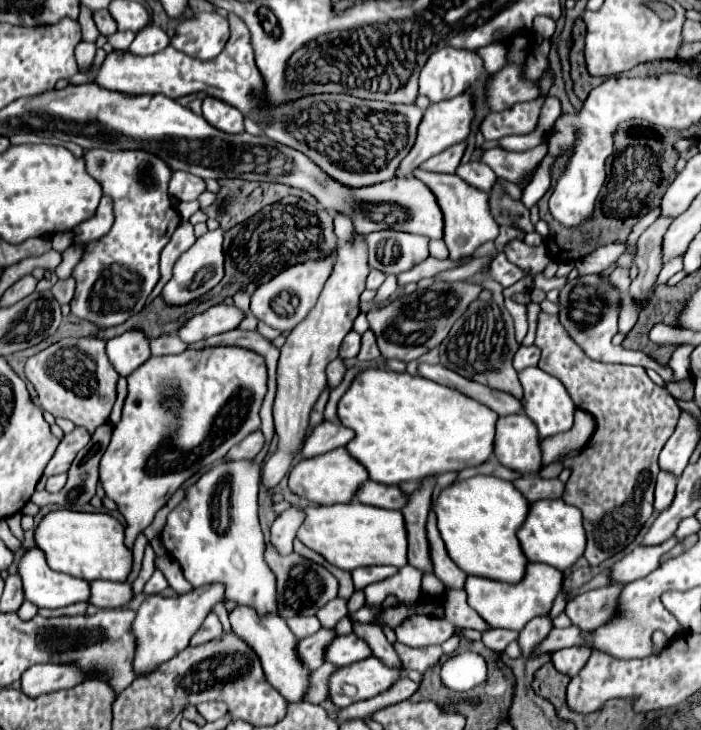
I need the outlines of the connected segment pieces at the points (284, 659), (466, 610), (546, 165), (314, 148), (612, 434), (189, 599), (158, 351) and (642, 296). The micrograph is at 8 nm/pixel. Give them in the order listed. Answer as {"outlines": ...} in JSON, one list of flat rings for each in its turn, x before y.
{"outlines":[[[241,604,229,612,229,620,231,620,233,632,237,636,245,638,245,642,253,648,253,652,257,652,257,656,261,660,261,668,263,668,269,684,273,688,277,688,287,702,301,702,301,698,307,690,309,670,297,658,297,638,289,630,287,622,279,616,257,616,257,612,253,612,253,608,245,608]],[[449,590,447,598,445,598,445,610,447,616,443,620,447,620,447,624,451,628,461,628,461,630,479,630,479,632,489,632,489,624,485,624,485,620,481,620,481,616,477,616,477,612,473,612,473,608,469,608,467,604,467,596,463,590]],[[545,156,543,162,539,164,539,168,535,170,535,176,533,176,533,180,529,182,529,186,523,188,521,202,523,202,527,208,531,208,533,204,537,204,537,202,543,198,543,194,549,190,549,186,551,186,551,176,549,176,549,172,551,172,551,166,553,166,555,158,557,158,557,156]],[[347,94,305,96,293,100,293,104,285,104,285,108,273,110,275,112,269,112,269,118,279,118,279,122,261,124,263,134,307,154,331,178,351,188,395,178,401,160,415,144,417,126,423,116,415,104,373,102]],[[541,312,537,318,537,334,535,334,535,346,541,348,541,360,539,368,549,372,551,376,559,378,563,386,567,388,571,400,575,402,577,408,587,410,595,422,595,434,591,440,583,446,583,450,567,458,563,462,563,468,571,470,571,476,565,484,565,504,577,506,583,514,583,524,585,524,585,536,587,536,587,548,585,548,585,558,591,566,601,564,603,560,615,556,623,548,627,548,639,530,645,526,645,522,653,514,653,490,655,490,655,480,659,472,659,452,669,440,669,436,675,430,675,424,679,420,679,406,675,398,647,376,645,368,641,366,625,366,625,364,603,364,589,360,585,352,569,338,565,328,559,324,557,316]],[[203,584,201,588,193,588,187,594,175,598,149,596,137,610,137,618,133,622,133,634,137,638,137,650,133,666,139,674,147,674,155,670,165,660,171,660,177,652,189,646,191,636,201,628,205,616,213,610,213,606,223,600,225,588,221,584]],[[169,334,169,336,159,336,149,340,149,348,153,356,161,356,161,354,179,354,187,348,187,344,179,340,177,334]],[[659,216,639,238,635,264,639,266,638,276,631,282,628,293,633,300,641,300,641,306,647,304,649,292,657,282,657,276,663,268,661,262,661,240,673,218]]]}

